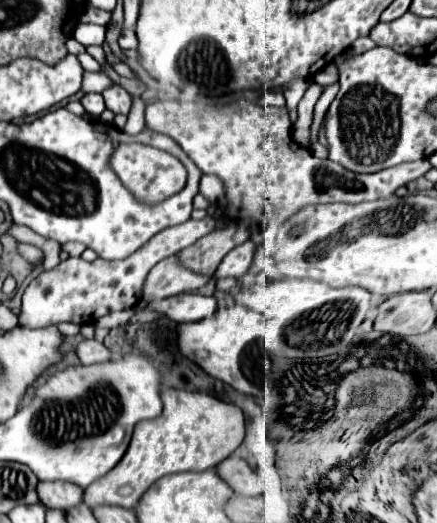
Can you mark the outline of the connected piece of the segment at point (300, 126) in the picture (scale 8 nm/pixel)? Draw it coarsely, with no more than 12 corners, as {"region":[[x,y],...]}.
{"region":[[313,83],[303,95],[293,125],[293,139],[311,145],[313,107],[323,87]]}

